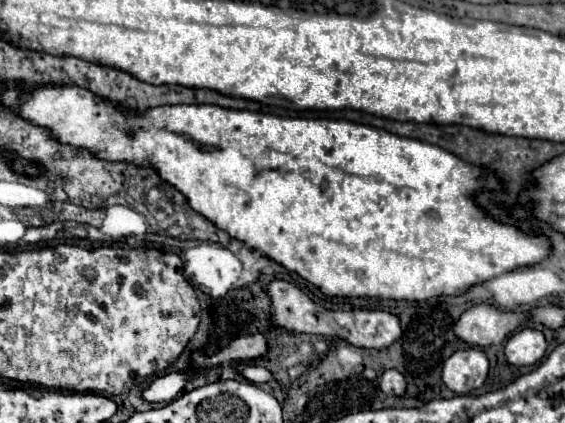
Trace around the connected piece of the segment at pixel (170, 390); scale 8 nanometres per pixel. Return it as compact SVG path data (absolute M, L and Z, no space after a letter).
M165 373L153 377L151 385L143 391L143 399L149 403L163 403L163 401L173 401L181 389L185 387L187 373Z

